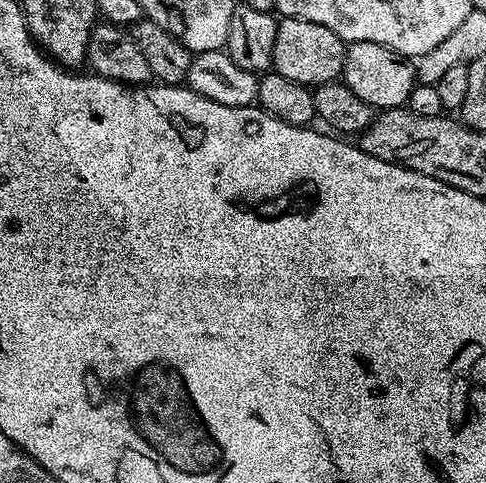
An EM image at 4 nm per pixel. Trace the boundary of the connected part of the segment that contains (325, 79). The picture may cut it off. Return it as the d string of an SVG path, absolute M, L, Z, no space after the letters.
M281 18L276 25L271 70L276 71L282 77L290 77L290 81L298 81L303 83L305 87L315 89L321 83L335 83L343 76L345 50L344 40L338 37L338 33L326 29L326 25L314 25L314 21Z

